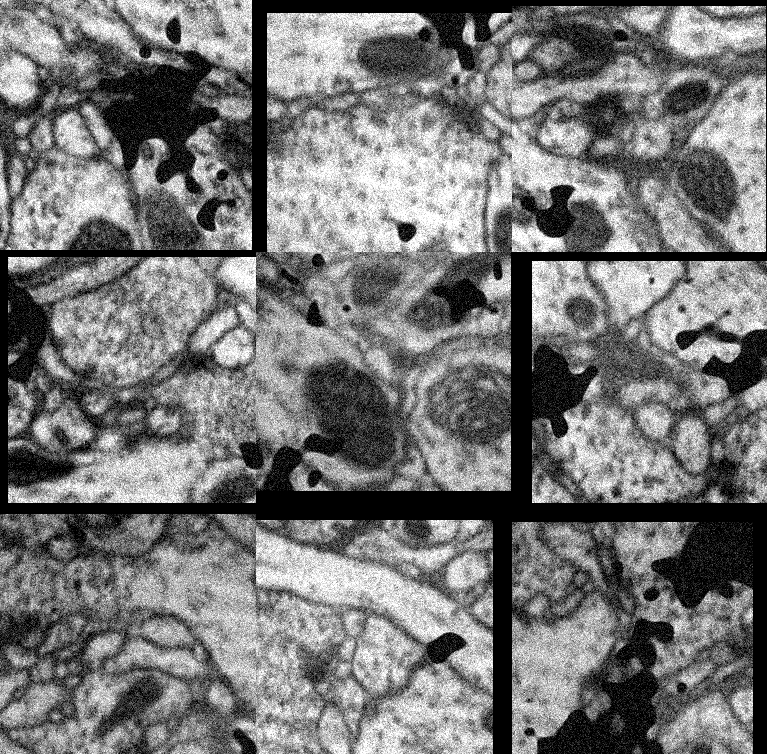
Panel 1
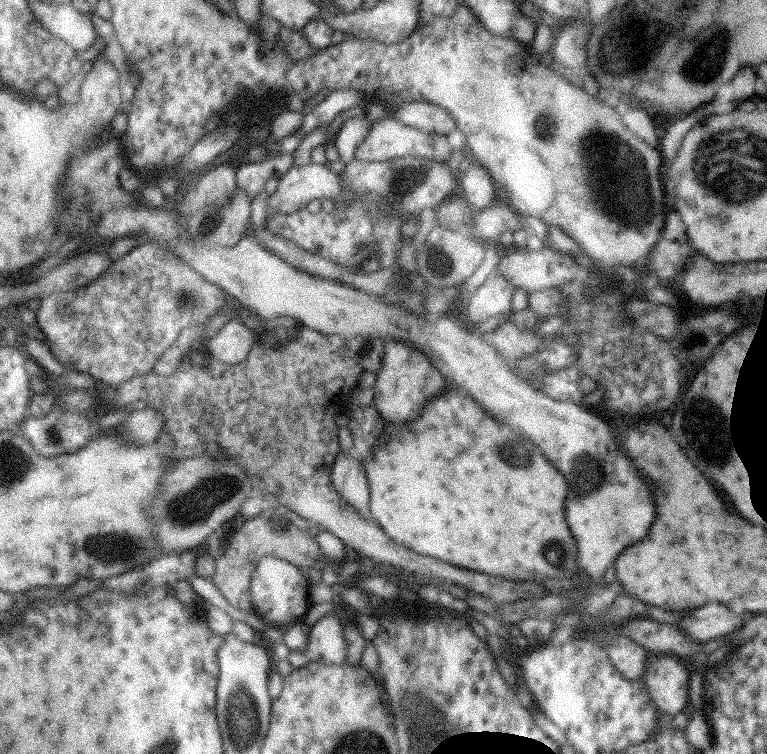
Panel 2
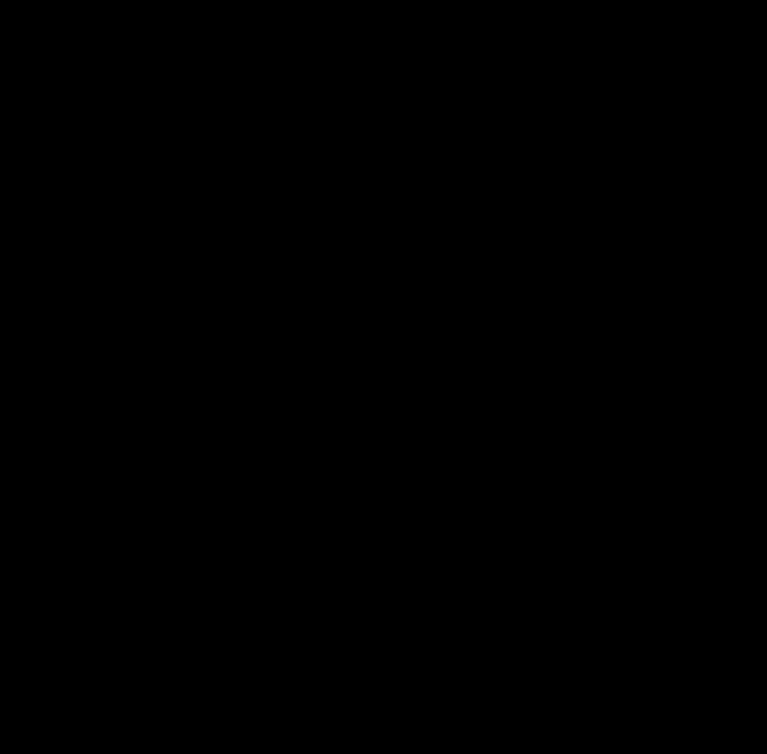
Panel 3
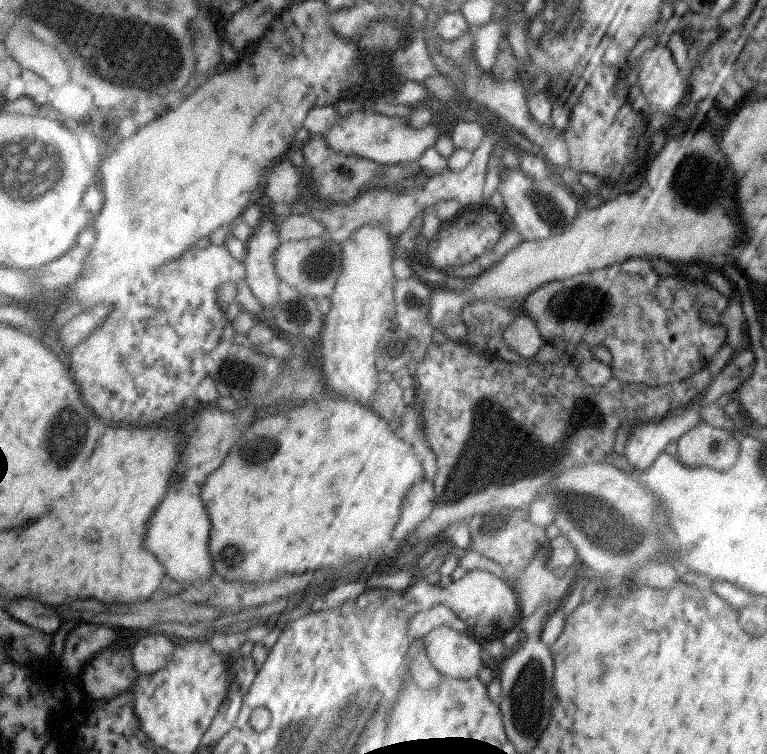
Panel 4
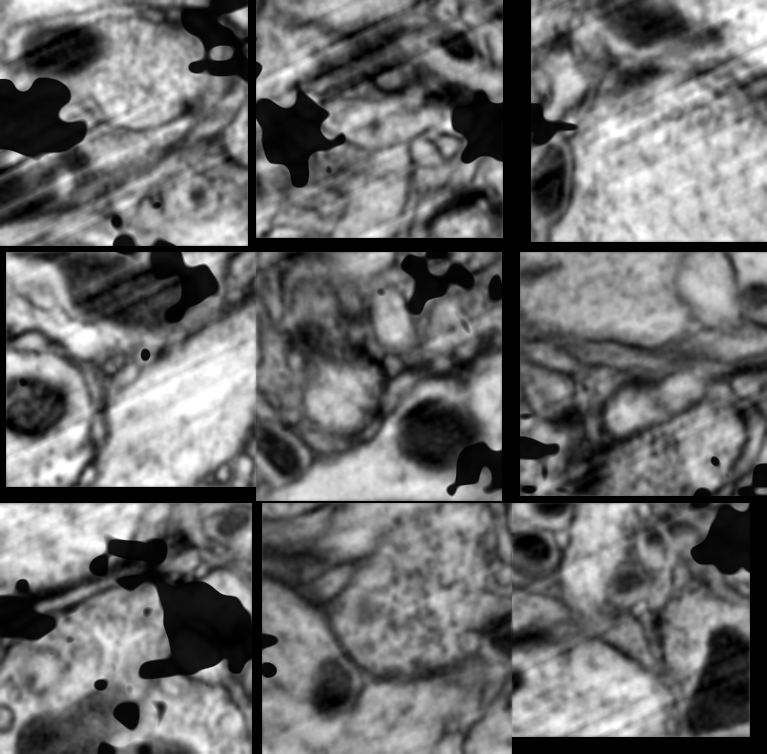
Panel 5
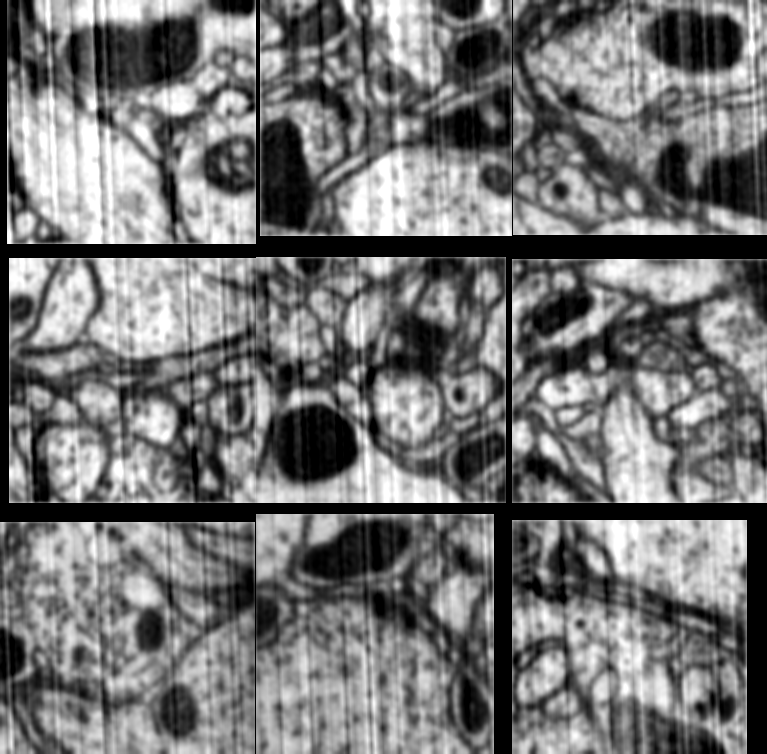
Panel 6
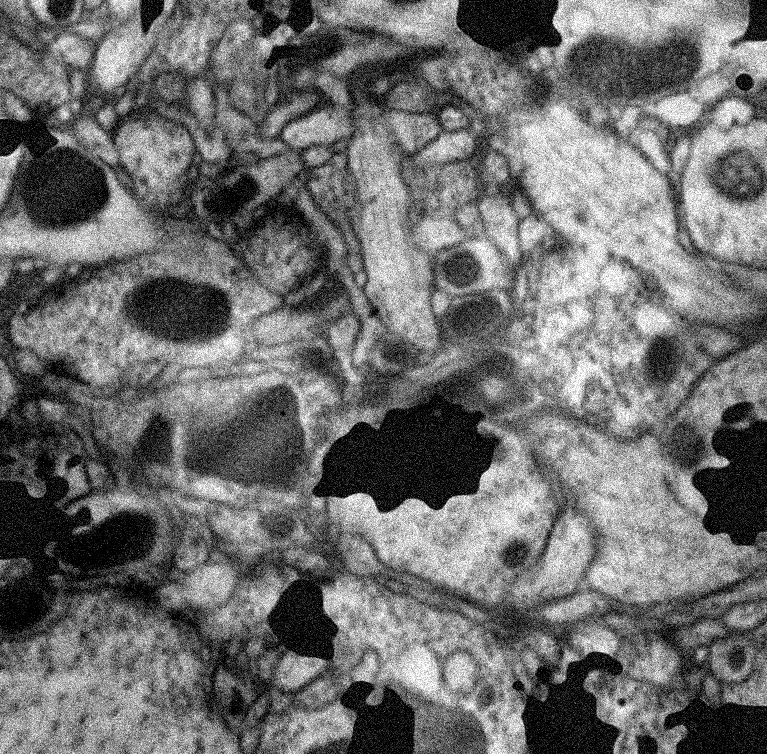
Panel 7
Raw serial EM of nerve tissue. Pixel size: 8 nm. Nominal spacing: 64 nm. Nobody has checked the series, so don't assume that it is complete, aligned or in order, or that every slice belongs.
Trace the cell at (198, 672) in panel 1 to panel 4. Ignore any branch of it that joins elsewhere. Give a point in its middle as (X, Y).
(387, 140)

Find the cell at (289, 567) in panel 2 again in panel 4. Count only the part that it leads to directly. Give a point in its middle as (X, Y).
(326, 722)

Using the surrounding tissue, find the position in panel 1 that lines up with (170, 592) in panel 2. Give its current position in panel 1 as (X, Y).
(437, 102)

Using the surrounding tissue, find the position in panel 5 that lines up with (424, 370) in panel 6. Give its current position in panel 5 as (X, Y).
(327, 362)

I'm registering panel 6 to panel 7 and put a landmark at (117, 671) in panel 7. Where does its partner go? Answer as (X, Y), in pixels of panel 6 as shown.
(355, 682)

